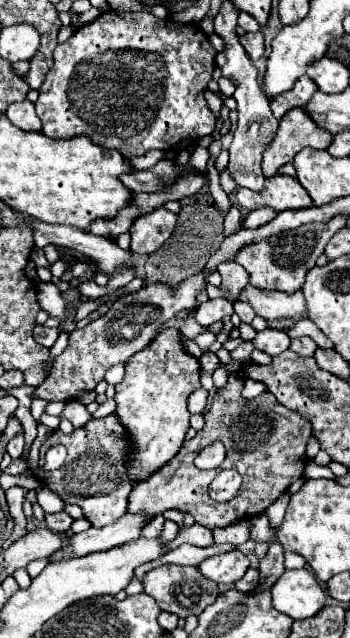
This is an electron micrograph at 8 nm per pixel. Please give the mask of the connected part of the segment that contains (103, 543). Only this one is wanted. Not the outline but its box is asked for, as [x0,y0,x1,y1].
[50,513,146,561]

